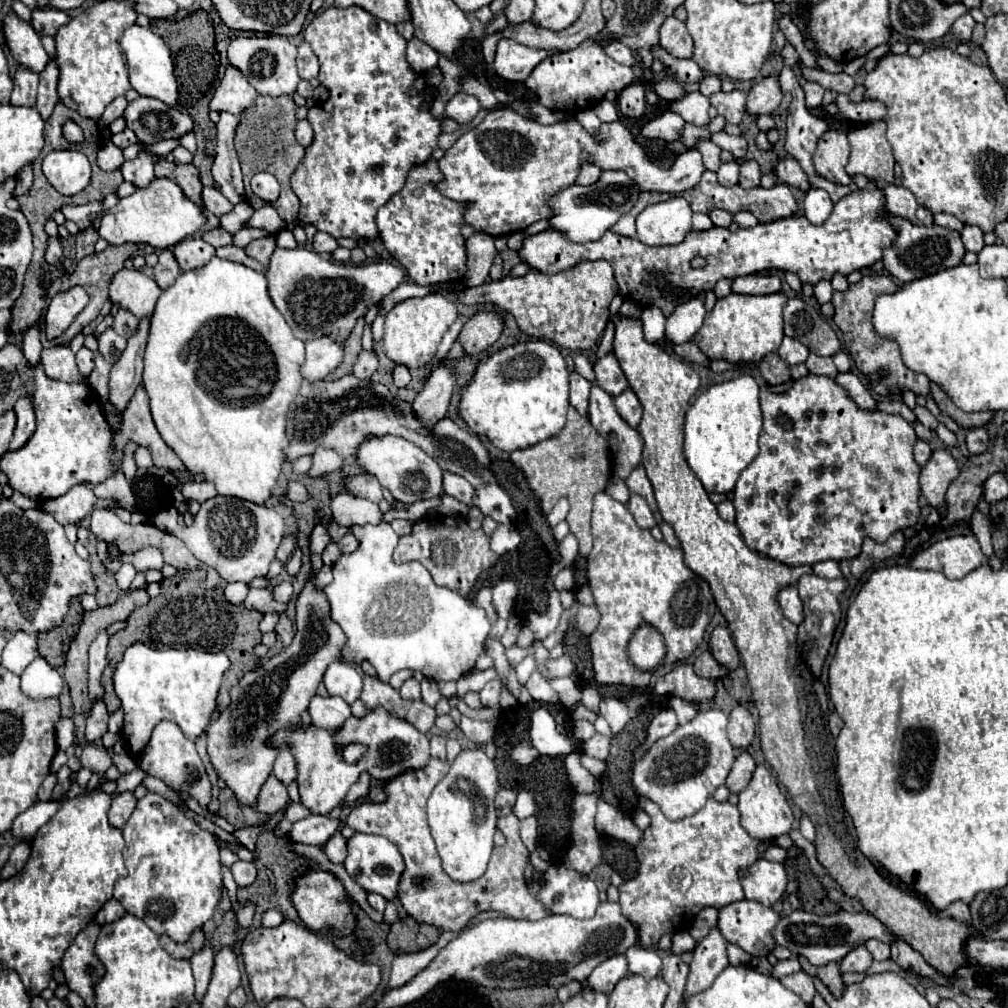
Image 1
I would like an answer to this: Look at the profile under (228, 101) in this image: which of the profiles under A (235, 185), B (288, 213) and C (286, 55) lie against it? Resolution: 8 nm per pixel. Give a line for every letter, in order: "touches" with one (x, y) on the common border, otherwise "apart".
A: touches (230, 112)
B: touches (248, 106)
C: touches (246, 78)

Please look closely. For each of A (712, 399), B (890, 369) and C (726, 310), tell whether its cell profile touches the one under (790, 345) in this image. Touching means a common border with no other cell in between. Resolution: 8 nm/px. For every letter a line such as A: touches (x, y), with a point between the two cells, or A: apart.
A: apart
B: apart
C: touches (780, 344)

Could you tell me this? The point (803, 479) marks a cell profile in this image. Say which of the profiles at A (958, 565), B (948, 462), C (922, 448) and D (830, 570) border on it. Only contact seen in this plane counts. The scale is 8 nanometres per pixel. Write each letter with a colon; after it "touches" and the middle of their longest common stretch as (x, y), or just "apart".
A: apart
B: touches (919, 481)
C: touches (913, 453)
D: touches (825, 560)

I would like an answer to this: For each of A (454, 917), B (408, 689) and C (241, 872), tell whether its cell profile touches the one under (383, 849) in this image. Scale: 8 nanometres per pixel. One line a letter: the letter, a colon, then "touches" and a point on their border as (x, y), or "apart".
A: touches (399, 852)
B: apart
C: apart

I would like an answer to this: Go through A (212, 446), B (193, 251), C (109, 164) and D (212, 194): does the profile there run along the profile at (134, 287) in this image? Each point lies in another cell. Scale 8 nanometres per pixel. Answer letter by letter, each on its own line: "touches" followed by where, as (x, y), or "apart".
A: touches (155, 303)
B: apart
C: apart
D: apart

